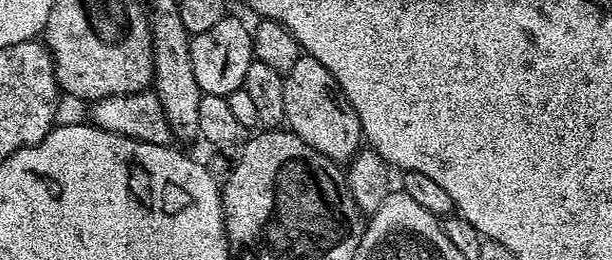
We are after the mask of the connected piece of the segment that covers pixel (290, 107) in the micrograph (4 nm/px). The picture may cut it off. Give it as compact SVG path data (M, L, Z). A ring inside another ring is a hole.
M299 55L296 66L284 76L284 124L308 146L320 150L328 158L346 162L357 155L363 143L360 118L348 98L340 90L336 78L316 62L316 58Z

